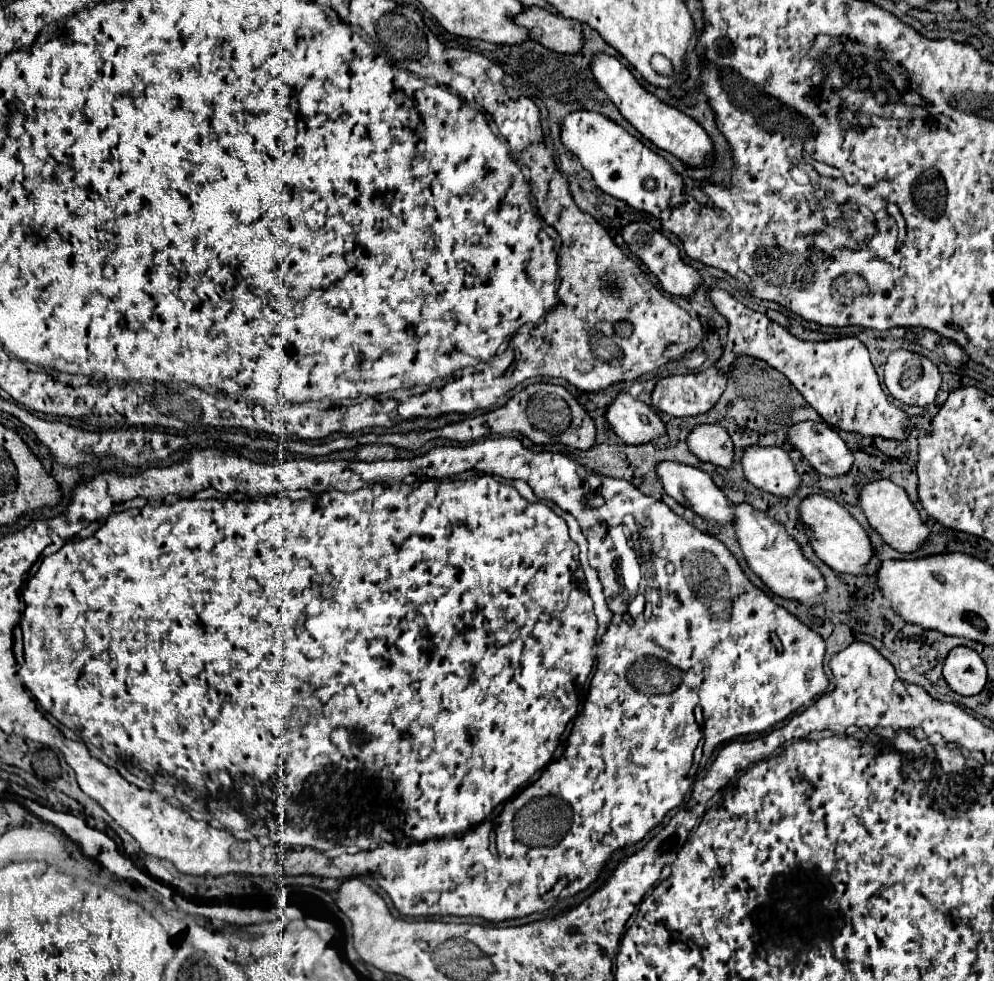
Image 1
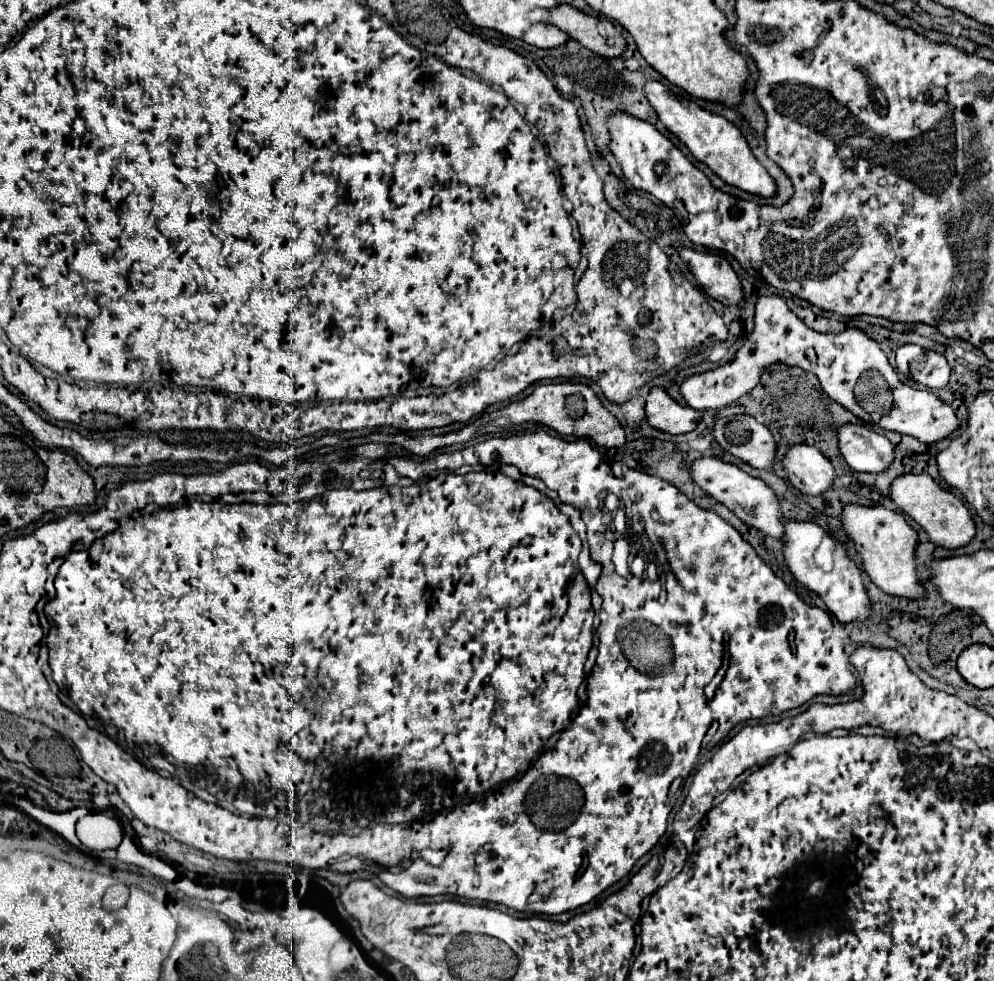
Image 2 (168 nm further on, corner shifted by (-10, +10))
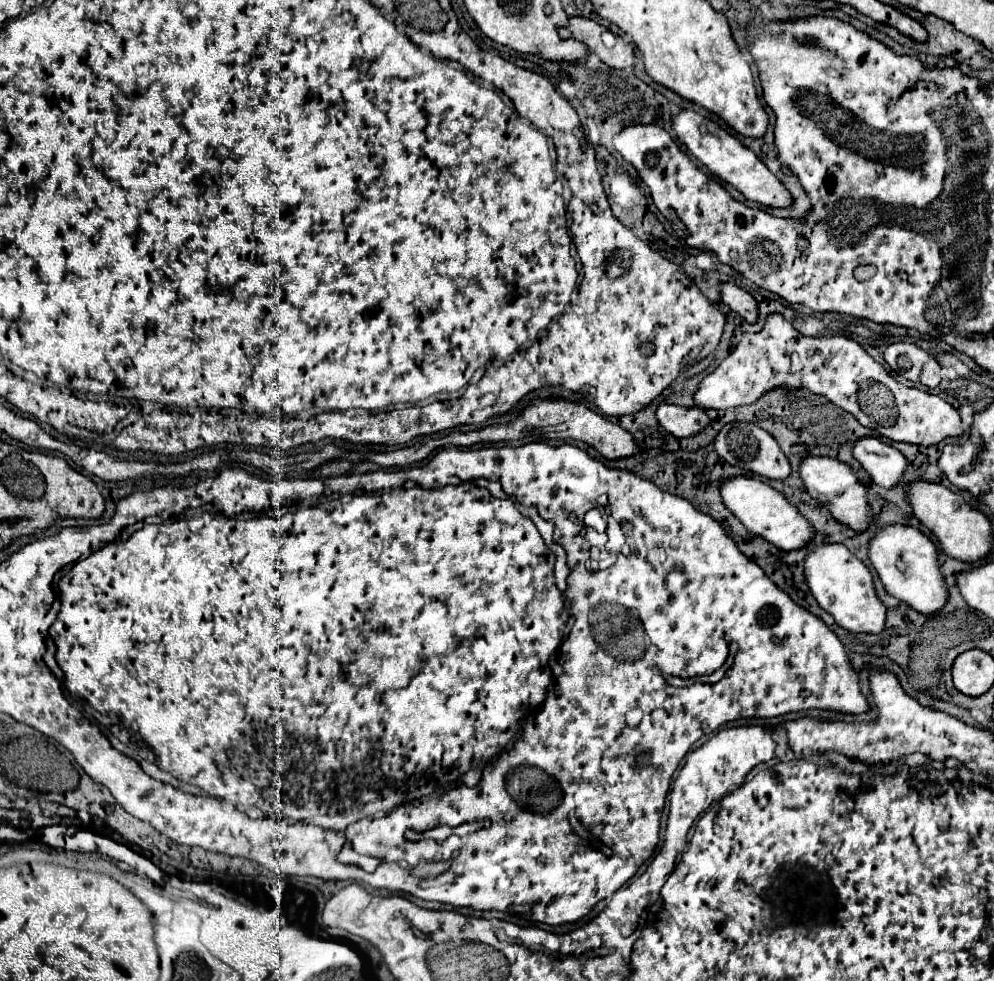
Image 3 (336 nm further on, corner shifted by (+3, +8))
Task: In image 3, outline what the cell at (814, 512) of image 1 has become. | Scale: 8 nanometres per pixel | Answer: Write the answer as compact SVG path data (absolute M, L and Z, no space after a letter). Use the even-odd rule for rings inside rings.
M904 525L884 527L870 543L870 561L878 571L886 593L904 601L912 609L932 615L940 611L948 601L948 585L946 577L940 571L938 551L932 539L928 539L922 531Z

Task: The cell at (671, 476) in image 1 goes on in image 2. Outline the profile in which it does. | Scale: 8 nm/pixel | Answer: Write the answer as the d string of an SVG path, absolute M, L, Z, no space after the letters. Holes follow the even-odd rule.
M699 457L691 463L689 469L691 481L695 485L699 485L707 495L711 495L715 501L723 503L727 509L731 509L741 521L745 521L747 525L761 529L765 535L771 537L781 537L783 529L781 529L781 511L779 511L779 503L777 497L773 493L773 489L769 489L761 479L755 479L751 475L747 475L745 471L741 471L737 465L725 463L717 457Z

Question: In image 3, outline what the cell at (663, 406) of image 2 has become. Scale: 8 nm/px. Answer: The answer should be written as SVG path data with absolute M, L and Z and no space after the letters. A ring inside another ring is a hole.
M660 405L658 407L660 425L672 433L676 439L686 439L702 433L712 421L700 407L678 407L678 405Z

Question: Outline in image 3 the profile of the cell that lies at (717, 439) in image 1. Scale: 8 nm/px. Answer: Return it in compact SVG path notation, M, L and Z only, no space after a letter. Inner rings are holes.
M736 421L736 423L724 425L724 429L720 431L720 435L714 441L714 447L716 447L716 453L724 461L728 461L730 465L742 467L742 469L752 471L752 473L756 473L760 477L766 477L766 479L786 479L792 473L790 461L784 455L784 451L780 449L778 441L768 431L764 431L762 427L758 427L754 423Z

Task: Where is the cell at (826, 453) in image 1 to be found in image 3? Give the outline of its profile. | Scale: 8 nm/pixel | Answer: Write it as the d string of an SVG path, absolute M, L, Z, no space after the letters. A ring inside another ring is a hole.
M864 437L854 447L854 457L870 473L872 481L884 489L902 485L908 459L876 437Z

